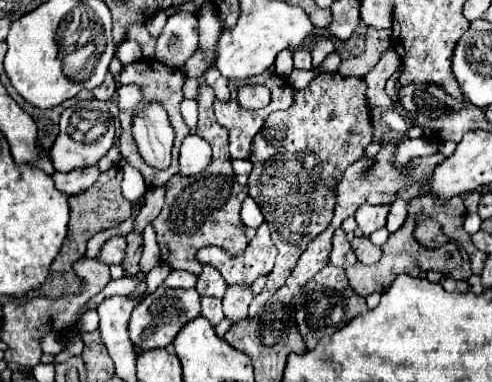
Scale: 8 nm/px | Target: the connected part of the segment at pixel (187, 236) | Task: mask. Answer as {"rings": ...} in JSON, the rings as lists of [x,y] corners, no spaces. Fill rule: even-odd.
{"rings":[[[204,72],[198,76],[198,130],[196,134],[202,136],[214,152],[212,164],[206,168],[206,174],[200,174],[192,180],[178,178],[178,184],[174,184],[174,178],[166,184],[166,202],[162,212],[158,214],[158,218],[152,222],[156,236],[158,236],[158,244],[162,248],[162,262],[166,262],[170,268],[180,268],[180,270],[188,270],[192,274],[200,274],[202,272],[202,264],[196,260],[196,252],[204,246],[220,246],[224,250],[228,250],[232,256],[240,254],[246,250],[246,234],[244,234],[244,224],[240,222],[240,206],[244,202],[244,198],[248,196],[248,188],[236,184],[234,180],[234,170],[230,164],[230,152],[228,152],[228,132],[218,126],[216,118],[214,118],[214,104],[216,96],[212,92],[212,88],[208,88],[206,80],[204,80]]]}

